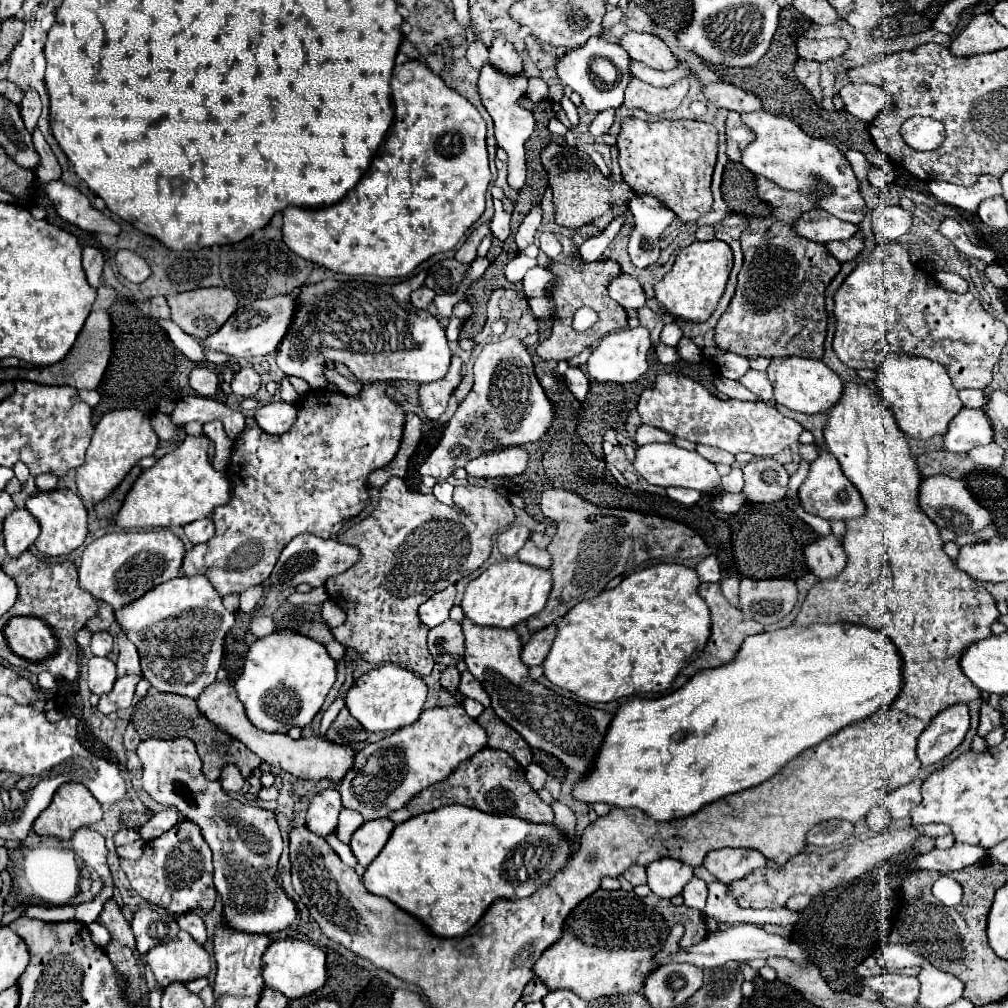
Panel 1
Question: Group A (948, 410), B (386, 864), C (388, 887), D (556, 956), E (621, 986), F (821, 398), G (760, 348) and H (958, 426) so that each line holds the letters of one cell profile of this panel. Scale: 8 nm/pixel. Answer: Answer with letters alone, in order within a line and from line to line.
A
B C
D E
F
G
H

